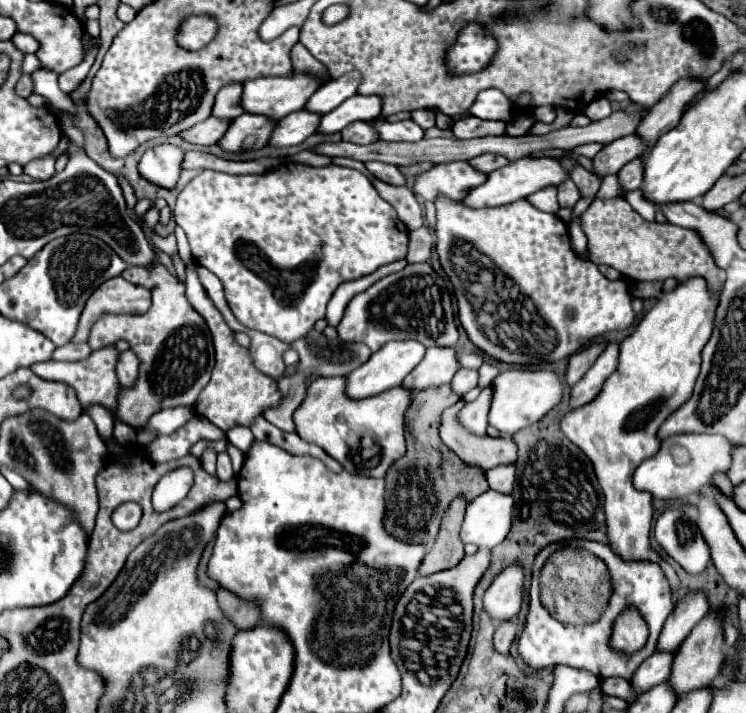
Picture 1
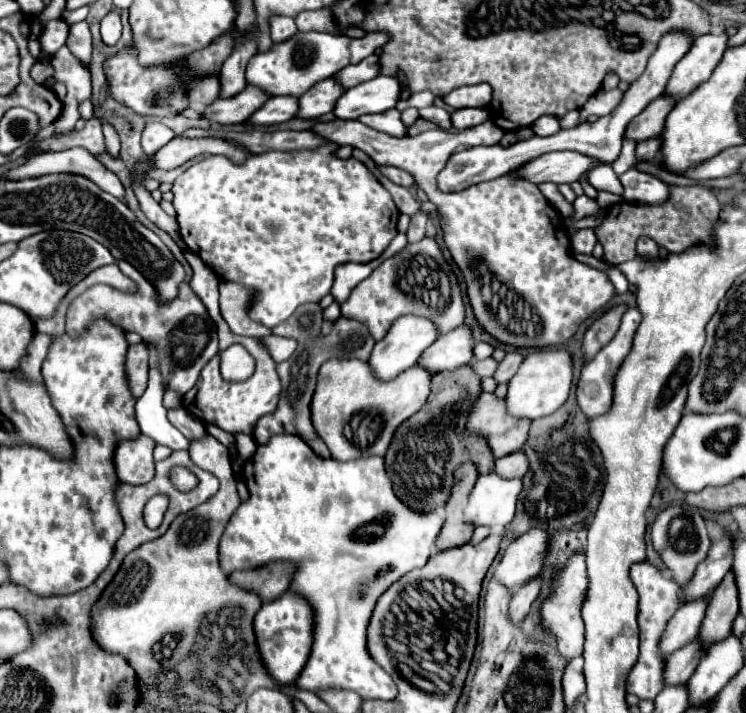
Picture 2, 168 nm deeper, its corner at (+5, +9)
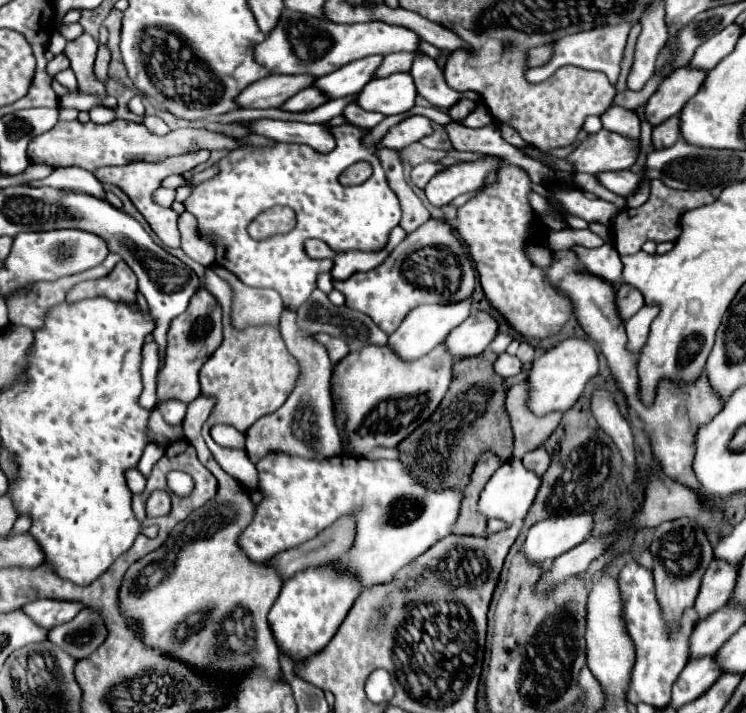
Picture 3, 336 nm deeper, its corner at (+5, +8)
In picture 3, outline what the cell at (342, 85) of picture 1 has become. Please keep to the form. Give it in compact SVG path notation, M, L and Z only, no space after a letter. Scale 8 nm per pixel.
M413 53L387 55L383 59L383 63L377 67L373 77L387 77L387 75L393 75L393 73L399 73L399 71L409 71L411 61L413 61Z

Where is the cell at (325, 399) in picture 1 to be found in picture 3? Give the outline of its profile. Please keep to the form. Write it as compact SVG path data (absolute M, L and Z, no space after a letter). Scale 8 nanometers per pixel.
M443 343L413 363L405 363L387 347L377 345L343 357L333 367L331 401L333 415L345 417L347 449L355 457L367 457L375 447L395 447L437 409L451 383L451 365L453 357Z

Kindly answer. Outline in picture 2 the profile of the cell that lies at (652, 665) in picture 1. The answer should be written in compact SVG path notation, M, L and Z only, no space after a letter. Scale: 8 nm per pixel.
M707 600L683 604L667 624L667 630L661 638L661 652L669 656L671 652L679 650L681 646L697 638L701 622L705 618L705 610L707 610Z

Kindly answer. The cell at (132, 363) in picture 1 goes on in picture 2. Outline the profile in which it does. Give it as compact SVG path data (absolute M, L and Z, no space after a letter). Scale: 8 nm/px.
M133 344L127 352L127 376L129 376L129 388L135 398L141 398L141 394L147 388L147 358L149 350L147 344Z

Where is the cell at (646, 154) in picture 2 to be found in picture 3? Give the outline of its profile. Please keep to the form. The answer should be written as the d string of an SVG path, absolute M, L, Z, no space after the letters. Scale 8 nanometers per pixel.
M669 117L665 123L653 127L653 135L651 135L651 141L653 141L653 149L665 149L665 147L671 147L673 143L677 143L679 139L679 117Z

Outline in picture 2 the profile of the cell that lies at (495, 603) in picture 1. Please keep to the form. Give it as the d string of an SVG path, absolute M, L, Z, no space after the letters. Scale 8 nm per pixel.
M531 528L515 542L509 544L501 564L495 570L495 578L509 590L517 590L521 584L535 578L547 558L549 536L541 528Z

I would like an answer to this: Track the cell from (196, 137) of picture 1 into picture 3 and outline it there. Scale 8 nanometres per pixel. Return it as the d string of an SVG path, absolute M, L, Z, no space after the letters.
M267 75L251 85L247 85L237 95L237 105L243 109L269 109L281 107L285 99L295 95L297 91L309 87L313 79L305 79L305 75Z

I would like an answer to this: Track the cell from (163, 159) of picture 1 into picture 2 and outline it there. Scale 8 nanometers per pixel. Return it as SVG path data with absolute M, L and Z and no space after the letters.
M147 122L143 136L141 136L141 146L145 150L145 154L153 154L157 152L161 146L165 146L169 140L173 140L173 130L169 130L165 124L161 122Z

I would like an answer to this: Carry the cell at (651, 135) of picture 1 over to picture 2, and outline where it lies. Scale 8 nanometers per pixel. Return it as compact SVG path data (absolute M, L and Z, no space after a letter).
M725 32L699 36L681 62L677 62L665 94L681 100L705 82L721 62L723 52L727 50L727 38L729 36Z

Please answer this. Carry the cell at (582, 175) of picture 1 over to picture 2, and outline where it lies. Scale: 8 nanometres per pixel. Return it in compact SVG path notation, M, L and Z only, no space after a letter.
M615 88L615 90L599 90L595 96L589 98L589 102L580 109L579 124L587 120L587 116L597 114L597 116L605 116L609 112L615 110L615 106L621 104L623 98L623 90Z

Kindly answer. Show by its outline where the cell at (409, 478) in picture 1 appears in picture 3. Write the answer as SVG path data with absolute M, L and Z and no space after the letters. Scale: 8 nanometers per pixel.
M485 349L477 357L455 361L449 391L437 411L397 445L399 461L407 465L409 475L421 479L421 485L429 491L463 491L477 457L485 451L493 451L501 461L511 457L509 447L513 445L513 433L503 409L505 387L503 379L493 375L493 359L497 359L497 355Z

